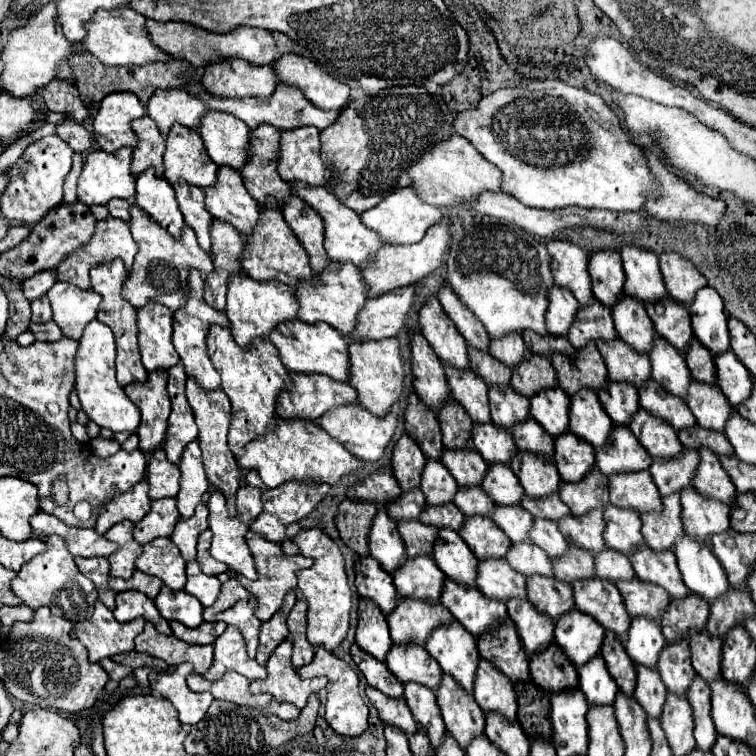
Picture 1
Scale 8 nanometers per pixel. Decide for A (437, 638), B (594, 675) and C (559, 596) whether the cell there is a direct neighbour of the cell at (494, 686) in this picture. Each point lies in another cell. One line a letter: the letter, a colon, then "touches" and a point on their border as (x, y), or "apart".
A: touches (475, 675)
B: apart
C: apart

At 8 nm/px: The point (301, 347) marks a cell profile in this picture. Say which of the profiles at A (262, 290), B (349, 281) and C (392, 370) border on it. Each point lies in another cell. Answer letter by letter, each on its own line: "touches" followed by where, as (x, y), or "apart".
A: touches (281, 323)
B: touches (328, 325)
C: touches (349, 361)

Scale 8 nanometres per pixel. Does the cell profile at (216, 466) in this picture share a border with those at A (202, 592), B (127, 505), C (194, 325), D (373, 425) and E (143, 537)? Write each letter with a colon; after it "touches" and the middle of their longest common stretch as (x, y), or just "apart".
A: apart
B: apart
C: touches (202, 387)
D: apart
E: apart

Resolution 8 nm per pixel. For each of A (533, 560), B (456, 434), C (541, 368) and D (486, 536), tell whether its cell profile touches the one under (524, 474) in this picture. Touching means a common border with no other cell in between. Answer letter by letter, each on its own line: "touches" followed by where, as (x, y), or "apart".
A: apart
B: apart
C: apart
D: apart

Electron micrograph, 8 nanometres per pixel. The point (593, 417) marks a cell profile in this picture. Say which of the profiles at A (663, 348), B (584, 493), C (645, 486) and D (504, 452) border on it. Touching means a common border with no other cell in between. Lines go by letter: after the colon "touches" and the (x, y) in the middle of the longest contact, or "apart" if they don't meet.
A: apart
B: apart
C: apart
D: apart

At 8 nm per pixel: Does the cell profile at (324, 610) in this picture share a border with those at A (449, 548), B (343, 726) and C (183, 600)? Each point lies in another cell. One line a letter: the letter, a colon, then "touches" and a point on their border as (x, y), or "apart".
A: apart
B: touches (324, 648)
C: apart

